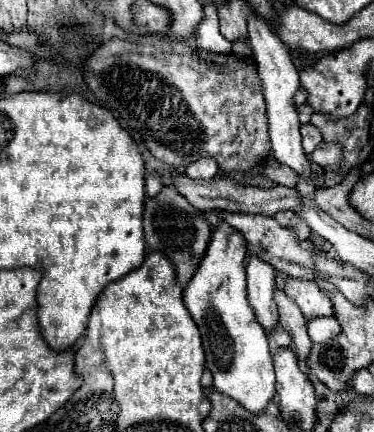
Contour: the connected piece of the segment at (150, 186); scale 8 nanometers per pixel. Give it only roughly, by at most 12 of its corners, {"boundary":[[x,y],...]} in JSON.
{"boundary":[[157,173],[145,179],[147,197],[155,197],[161,187],[161,177]]}

